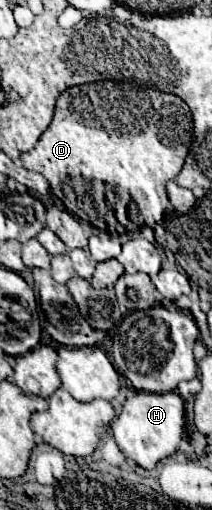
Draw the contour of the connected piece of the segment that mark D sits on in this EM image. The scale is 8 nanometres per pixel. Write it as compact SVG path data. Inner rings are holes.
M100 80L66 88L56 100L52 124L38 144L20 158L24 168L46 176L46 180L54 176L60 182L62 176L70 176L80 202L92 204L82 176L106 184L114 182L118 201L125 202L122 196L128 194L130 201L138 204L140 227L153 227L164 222L170 206L166 182L182 170L190 144L192 114L182 98L132 82Z

